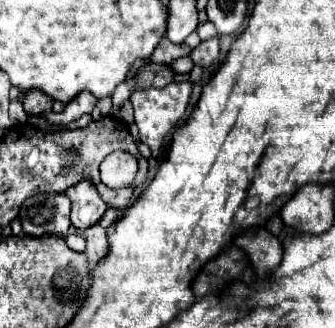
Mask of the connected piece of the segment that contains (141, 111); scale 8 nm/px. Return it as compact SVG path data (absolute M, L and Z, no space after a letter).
M169 83L163 89L147 89L147 91L133 91L131 95L131 103L135 109L135 125L139 129L139 137L143 143L147 143L153 151L153 155L159 153L165 137L181 123L181 119L185 117L187 105L189 105L189 97L191 97L191 83Z

